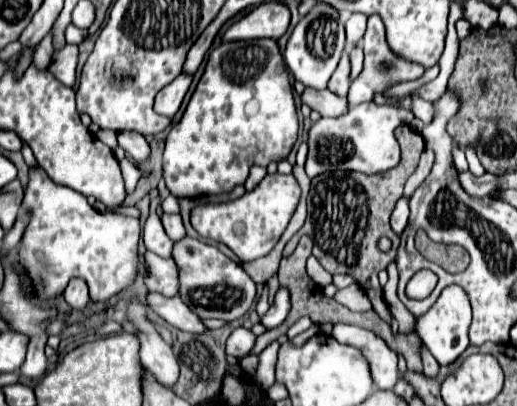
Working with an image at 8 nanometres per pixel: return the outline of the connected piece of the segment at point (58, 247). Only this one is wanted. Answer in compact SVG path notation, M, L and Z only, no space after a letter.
M42 167L30 169L22 209L30 211L30 221L22 237L18 259L28 271L34 293L40 301L52 303L66 289L72 277L82 277L88 283L90 299L94 301L106 301L120 289L134 283L138 275L138 219L98 213L88 205L84 195L56 185Z

